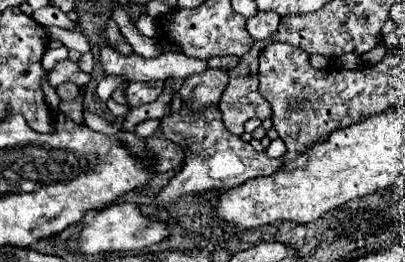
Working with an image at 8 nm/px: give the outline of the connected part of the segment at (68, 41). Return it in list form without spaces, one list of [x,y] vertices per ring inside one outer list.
[[[51,26],[47,28],[51,32],[51,38],[53,40],[59,40],[63,42],[63,46],[67,48],[75,48],[79,52],[87,52],[89,50],[89,40],[81,34],[81,32],[73,32],[73,30],[63,30],[63,28],[57,28],[57,26]]]

